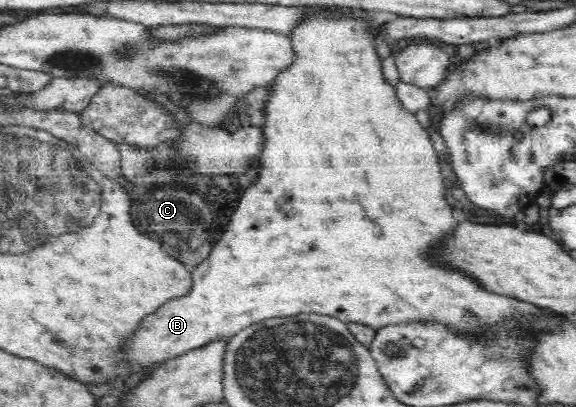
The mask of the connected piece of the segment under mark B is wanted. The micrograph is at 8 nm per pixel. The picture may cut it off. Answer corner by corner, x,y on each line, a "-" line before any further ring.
324,18
324,20
306,20
302,26
298,26
292,34
290,34
290,38
292,39
292,45
296,49
296,62
292,64
292,67
288,68
288,70
284,70
282,74
280,74
273,82
274,87
276,87
276,92
274,92
274,96
268,100
268,104
266,104
266,135
268,135
268,144
266,144
266,168
264,168
264,172
260,172
261,176
256,185
253,185
246,194
244,194
244,198
242,198
242,202
240,202
240,206
236,208
236,212
232,214
232,220
230,220
230,224
228,224
228,228
226,228
226,232
224,232
224,236
220,238
218,242
215,242
216,246
213,252
208,255
196,268
190,271
192,286
189,288
189,292
183,294
182,296
177,296
175,299
170,299
168,302
164,303
156,312
152,312
152,314
148,314
134,330
132,330
132,334
118,346
118,352
116,354
122,354
122,358
118,358
118,364
116,364
116,368
122,364
124,368
128,368
128,370
146,370
146,368
150,368
150,366
154,366
154,364
162,364
168,362
168,360
174,360
179,358
179,356
186,355
189,352
200,350
200,348
204,348
204,346
210,346
210,344
215,344
216,342
226,342
230,340
232,336
236,336
238,332
243,331
249,324
254,324
261,322
266,319
280,319
284,316
294,316
300,313
308,313
308,312
316,312
318,314
326,314
328,316
332,316
336,319
342,320
346,323
358,322
364,323
372,328
379,329
384,325
389,325
392,323
401,323
401,322
414,322
414,320
432,320
432,318
436,318
436,316
444,316
444,320
448,320
448,322
452,322
452,320
456,320
456,324
460,326
460,320
464,320
464,316
468,316
468,312
476,312
476,316
482,316
484,320
482,323
496,323
500,322
504,316
508,316
508,314
514,314
514,312
525,312
525,314
534,314
536,307
532,304
526,304
525,302
518,302
516,300
512,300
511,298
500,298
500,296
488,296
486,292
480,292
480,288
476,288
476,286
472,286
472,284
468,284
468,280
462,280
460,282
460,276
448,276
448,272
432,272
432,268
424,268
424,264
420,264
420,260
416,260
416,252
420,252
420,248
424,248
424,244
428,244
428,240
436,240
436,236
440,236
440,232
444,232
444,228
452,228
454,226
454,216
452,216
452,212
448,212
450,208
448,208
448,204
444,202
444,182
443,177
440,174
440,167
438,166
438,160
441,158
438,157
437,151
432,145
430,141
430,136
426,132
426,129
422,128
418,121
416,121
416,117
409,112
406,112
400,101
397,99
397,92
395,91
395,87
390,86
386,83
382,71
381,71
381,60
377,57
375,53
375,48
373,47
374,38
371,38
369,34
367,34
367,28
370,24
366,24
365,22
354,22
353,20
345,20
345,18

